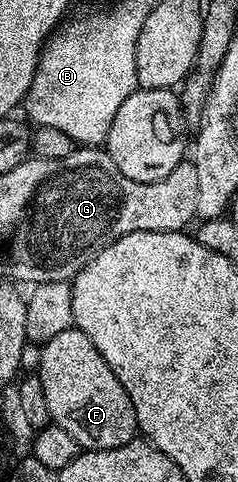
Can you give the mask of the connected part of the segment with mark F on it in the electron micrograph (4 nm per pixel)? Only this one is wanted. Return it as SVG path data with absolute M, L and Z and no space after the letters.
M76 326L68 327L43 344L41 363L35 373L43 381L52 426L67 429L75 437L78 448L115 449L127 445L138 434L135 409L131 397L127 397L127 389L115 377L111 365L103 361L103 353Z

